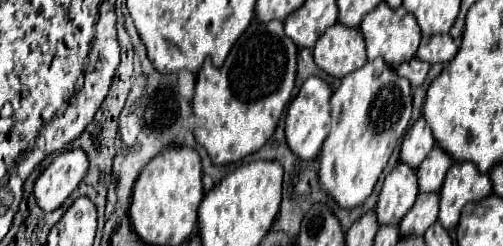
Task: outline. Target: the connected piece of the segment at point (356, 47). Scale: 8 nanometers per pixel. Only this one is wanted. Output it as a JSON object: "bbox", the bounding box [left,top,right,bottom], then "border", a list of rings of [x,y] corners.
{"bbox":[314,24,366,78],"border":[[[334,24],[330,26],[320,40],[314,46],[314,62],[328,72],[334,78],[344,78],[350,72],[356,72],[358,68],[362,68],[366,64],[366,44],[364,44],[364,36],[360,32],[360,28],[348,28],[344,24]]]}

